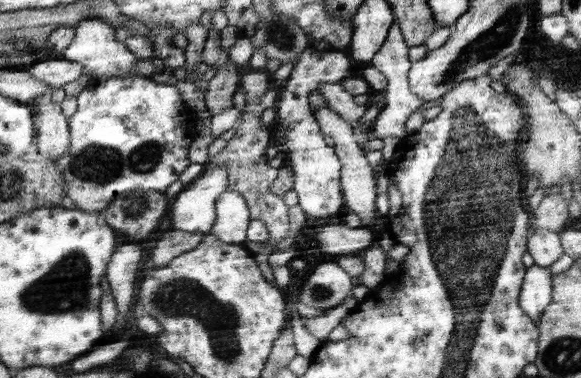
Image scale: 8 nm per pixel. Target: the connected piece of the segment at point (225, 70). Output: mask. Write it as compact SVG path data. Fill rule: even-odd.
M229 60L218 68L214 77L209 80L205 92L205 105L210 115L223 113L234 107L232 98L240 91L240 66Z

